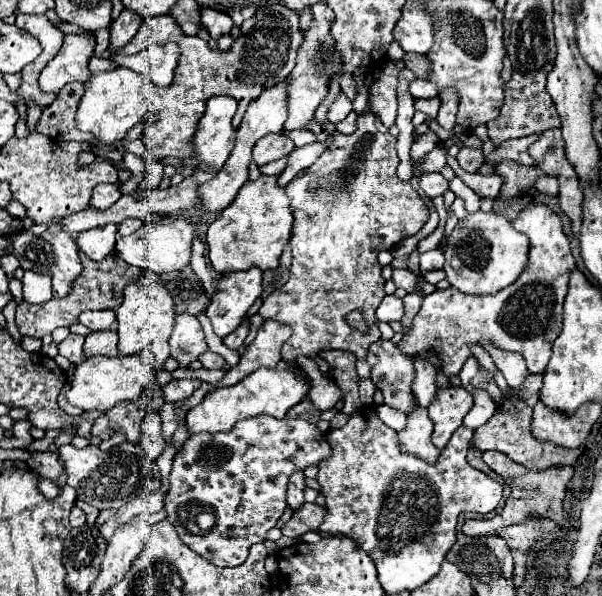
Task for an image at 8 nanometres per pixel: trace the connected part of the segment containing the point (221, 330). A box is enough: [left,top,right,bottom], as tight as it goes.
[207,269,261,337]

